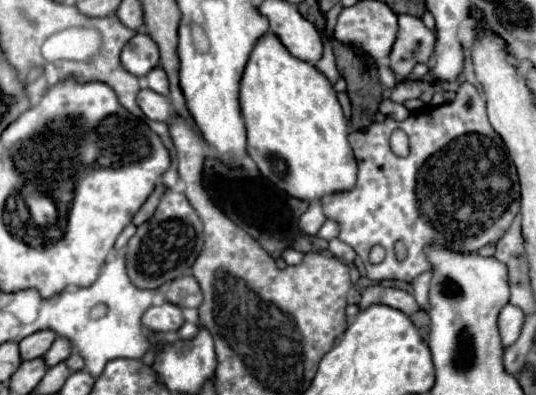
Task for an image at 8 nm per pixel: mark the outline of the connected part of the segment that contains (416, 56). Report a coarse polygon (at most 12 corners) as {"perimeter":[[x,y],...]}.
{"perimeter":[[399,16],[391,68],[409,76],[429,62],[437,36],[415,16]]}

